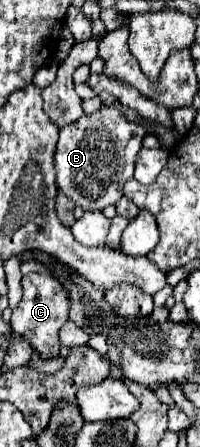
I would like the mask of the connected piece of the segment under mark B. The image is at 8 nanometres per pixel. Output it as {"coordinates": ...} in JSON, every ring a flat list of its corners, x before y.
{"coordinates":[[102,106,94,114,84,114,74,124,60,130,54,154,56,184,84,210,104,210,122,198,126,180,134,174,134,160,142,148,146,130,122,116,116,108]]}

